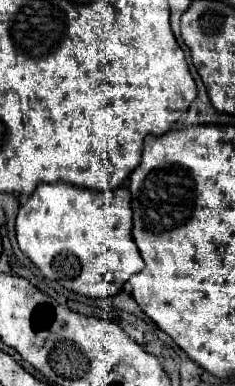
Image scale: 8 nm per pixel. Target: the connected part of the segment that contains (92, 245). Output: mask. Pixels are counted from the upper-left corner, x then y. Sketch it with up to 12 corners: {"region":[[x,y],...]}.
{"region":[[42,183],[20,251],[91,299],[144,267],[130,191]]}

